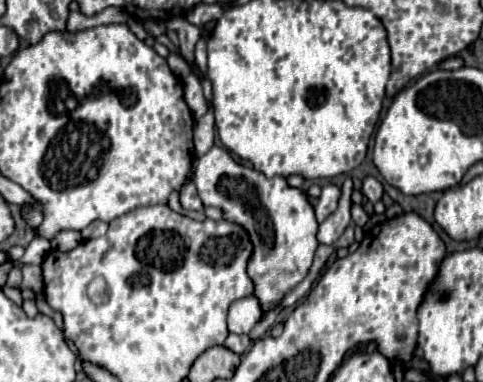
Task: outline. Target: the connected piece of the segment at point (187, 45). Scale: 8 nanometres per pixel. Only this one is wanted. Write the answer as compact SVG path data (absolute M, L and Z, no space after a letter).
M185 16L171 18L171 20L167 20L165 26L167 26L167 30L177 32L181 56L183 56L187 62L193 62L193 48L195 48L195 42L201 38L201 30L199 30L197 26L193 26Z

